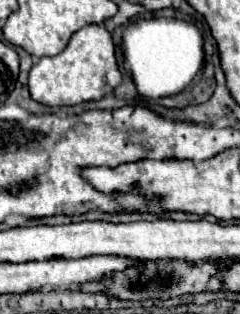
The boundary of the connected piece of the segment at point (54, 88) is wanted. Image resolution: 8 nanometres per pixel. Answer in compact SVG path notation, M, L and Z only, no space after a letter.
M90 24L74 32L68 46L52 58L40 58L30 70L28 88L30 96L44 106L74 106L80 102L100 100L114 92L122 76L116 62L116 46L104 26Z

